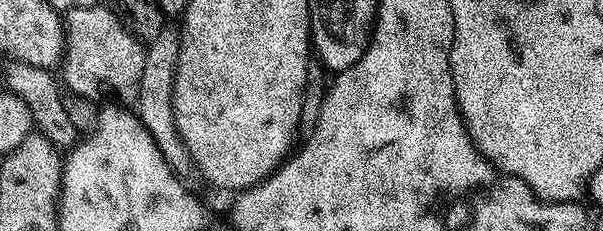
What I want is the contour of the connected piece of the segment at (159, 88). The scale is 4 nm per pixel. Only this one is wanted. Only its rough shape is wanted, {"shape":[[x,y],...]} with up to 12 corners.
{"shape":[[181,41],[145,47],[135,114],[174,171],[191,163],[175,125]]}

